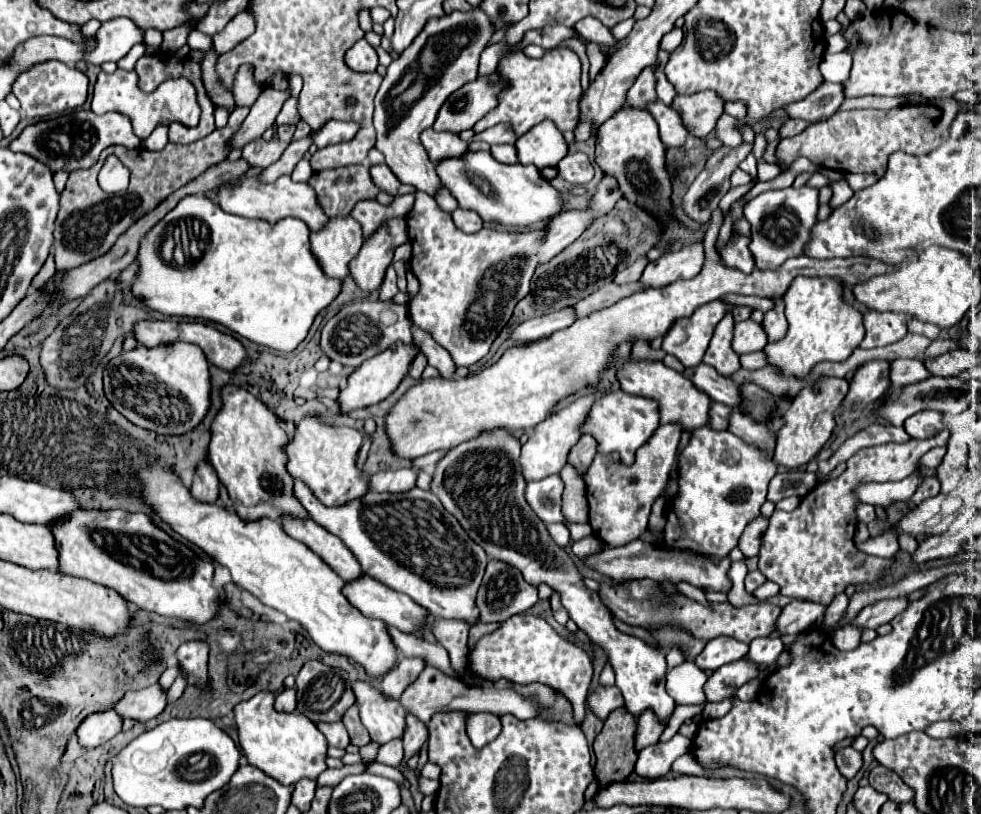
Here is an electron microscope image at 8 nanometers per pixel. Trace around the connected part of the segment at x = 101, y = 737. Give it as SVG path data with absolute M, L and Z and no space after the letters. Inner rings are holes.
M99 712L95 716L87 716L77 730L79 744L85 748L95 748L113 736L117 736L123 728L123 718L117 712Z

